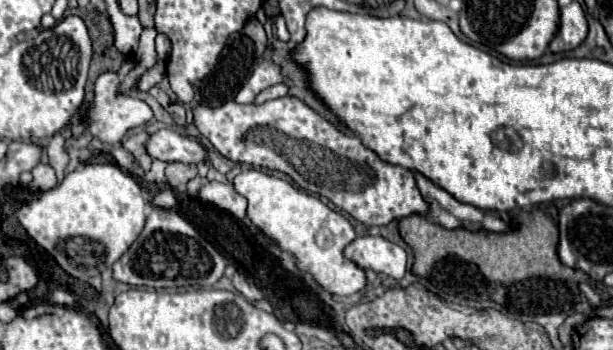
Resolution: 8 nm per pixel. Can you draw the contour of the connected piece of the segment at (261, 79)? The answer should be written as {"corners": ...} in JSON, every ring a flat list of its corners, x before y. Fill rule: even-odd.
{"corners":[[264,59,256,71,252,73,252,77,248,79,248,83,238,91,236,95,236,101,238,103,252,103,254,97,264,91,266,87,272,87,276,83,284,83,284,75,280,71,280,65,276,65,274,61,270,59]]}

